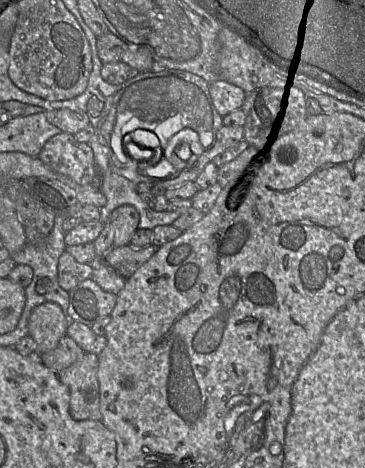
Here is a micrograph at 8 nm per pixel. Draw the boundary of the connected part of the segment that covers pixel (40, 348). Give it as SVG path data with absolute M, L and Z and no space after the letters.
M45 302L36 306L29 317L29 336L37 343L37 353L43 354L57 347L59 341L67 335L70 319L54 302Z

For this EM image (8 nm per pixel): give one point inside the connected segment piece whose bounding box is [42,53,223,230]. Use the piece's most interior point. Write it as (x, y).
(165, 102)

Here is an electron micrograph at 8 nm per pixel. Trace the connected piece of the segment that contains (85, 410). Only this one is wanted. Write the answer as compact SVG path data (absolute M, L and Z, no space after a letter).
M85 352L74 364L58 373L61 383L70 390L70 415L74 420L101 421L100 393L98 381L98 356Z

